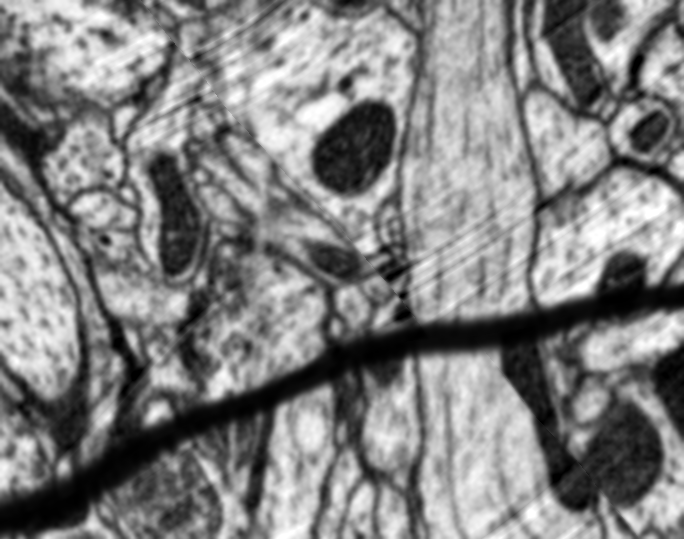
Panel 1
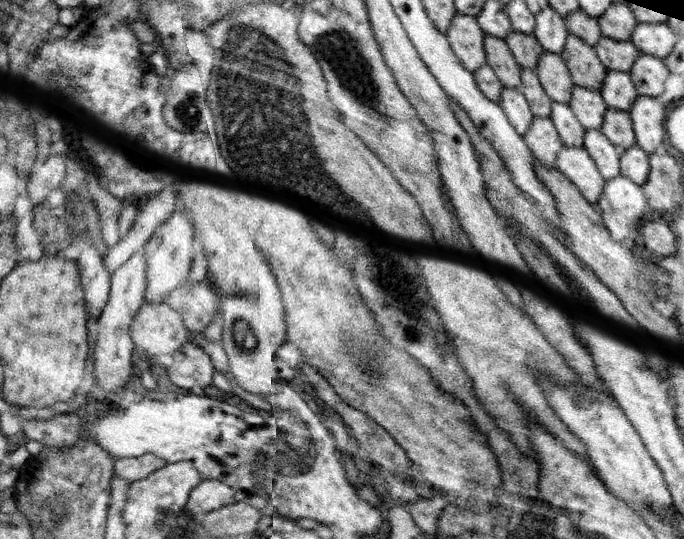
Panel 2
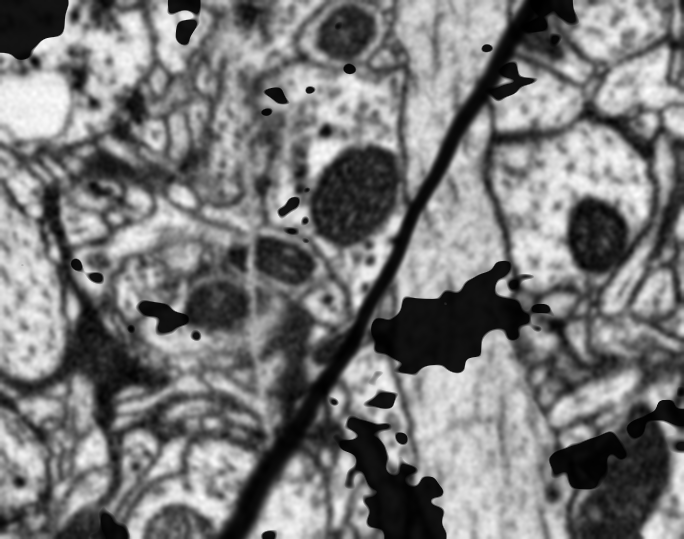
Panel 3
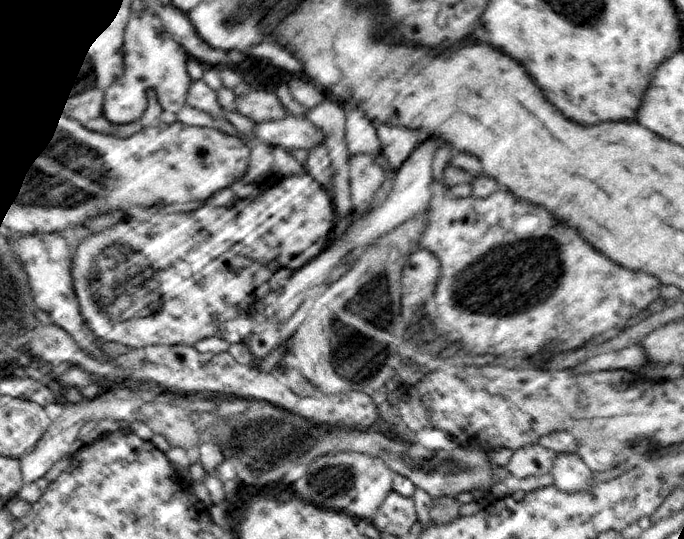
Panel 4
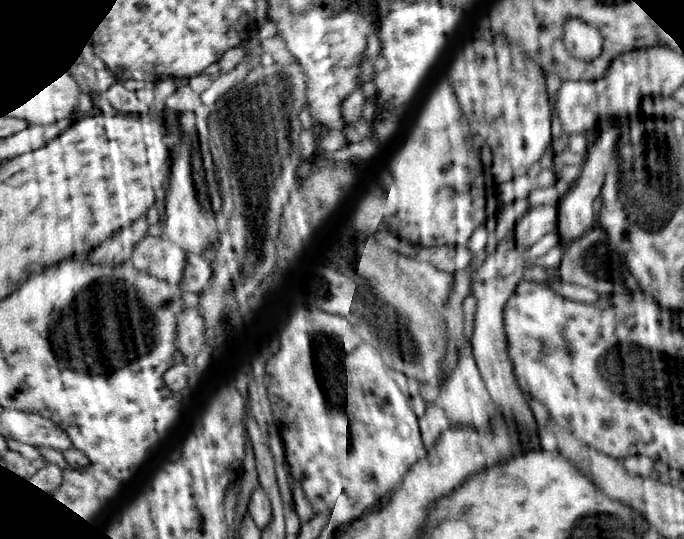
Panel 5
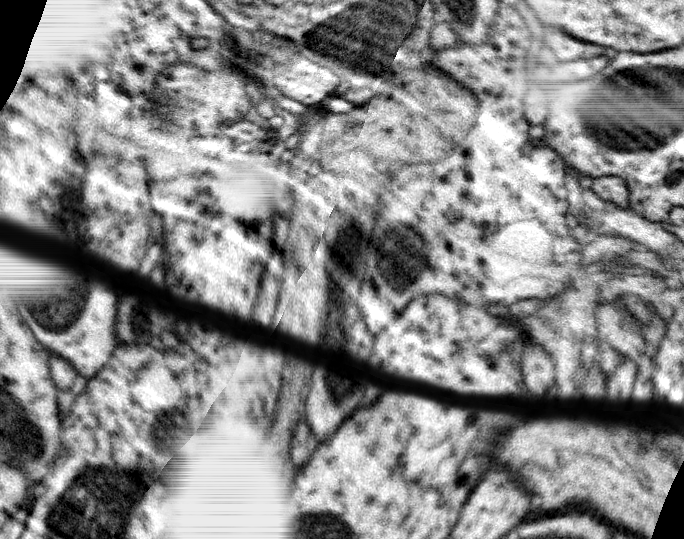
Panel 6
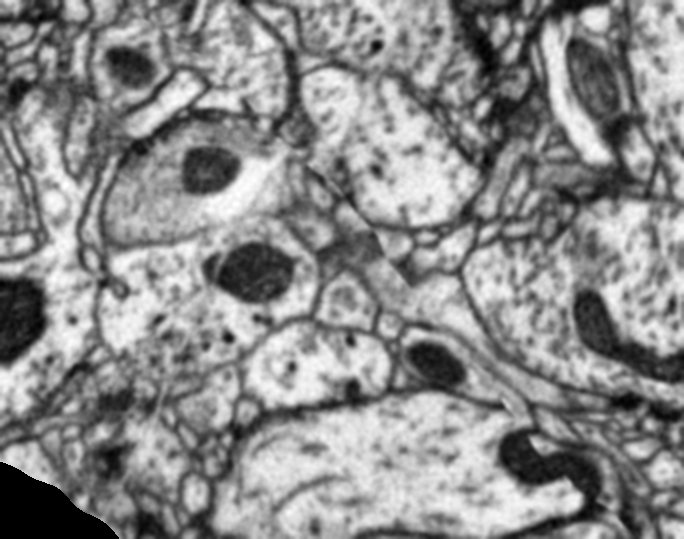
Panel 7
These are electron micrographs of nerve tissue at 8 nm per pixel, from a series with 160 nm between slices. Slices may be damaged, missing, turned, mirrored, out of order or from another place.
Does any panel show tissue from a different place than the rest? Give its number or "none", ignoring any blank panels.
2

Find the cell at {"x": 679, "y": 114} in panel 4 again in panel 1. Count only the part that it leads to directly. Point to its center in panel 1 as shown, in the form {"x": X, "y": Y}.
{"x": 568, "y": 150}

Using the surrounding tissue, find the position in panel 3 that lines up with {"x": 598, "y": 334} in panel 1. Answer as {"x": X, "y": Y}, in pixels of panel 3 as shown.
{"x": 615, "y": 367}

